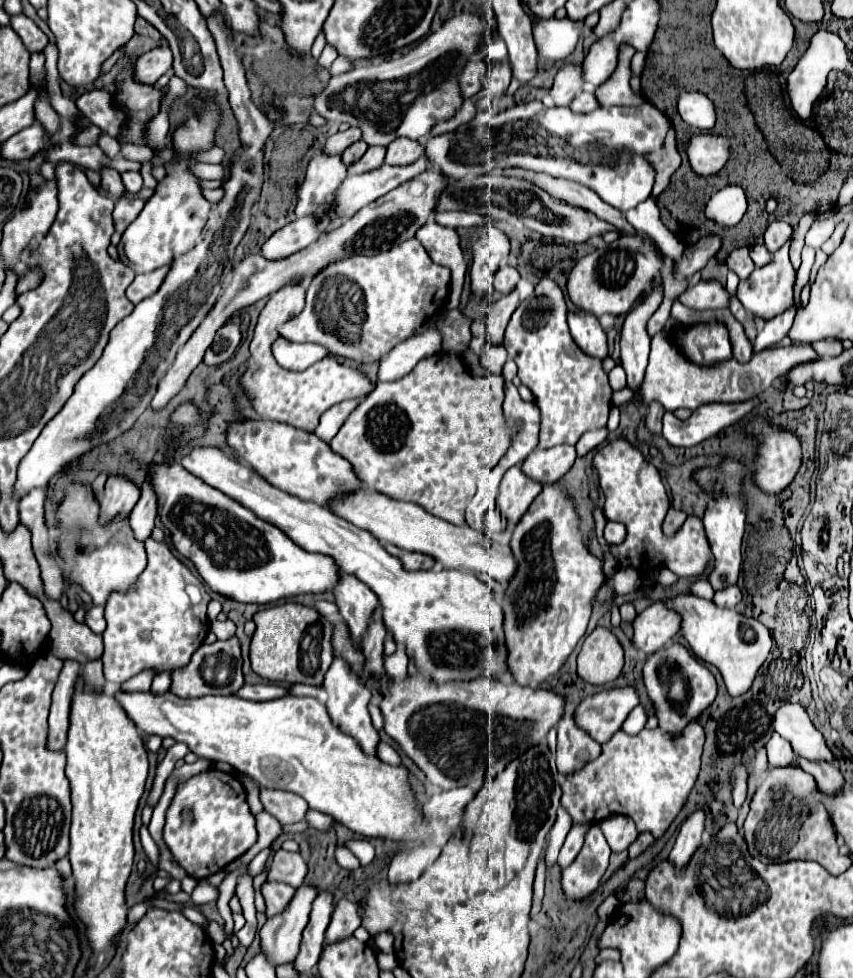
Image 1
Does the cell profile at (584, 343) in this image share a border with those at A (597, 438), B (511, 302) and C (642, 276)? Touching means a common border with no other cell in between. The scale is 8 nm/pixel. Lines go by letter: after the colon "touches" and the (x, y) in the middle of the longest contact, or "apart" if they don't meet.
A: apart
B: apart
C: touches (589, 313)

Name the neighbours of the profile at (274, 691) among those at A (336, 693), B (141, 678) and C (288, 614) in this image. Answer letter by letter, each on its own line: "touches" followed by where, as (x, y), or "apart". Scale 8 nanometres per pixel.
A: apart
B: apart
C: touches (278, 683)

